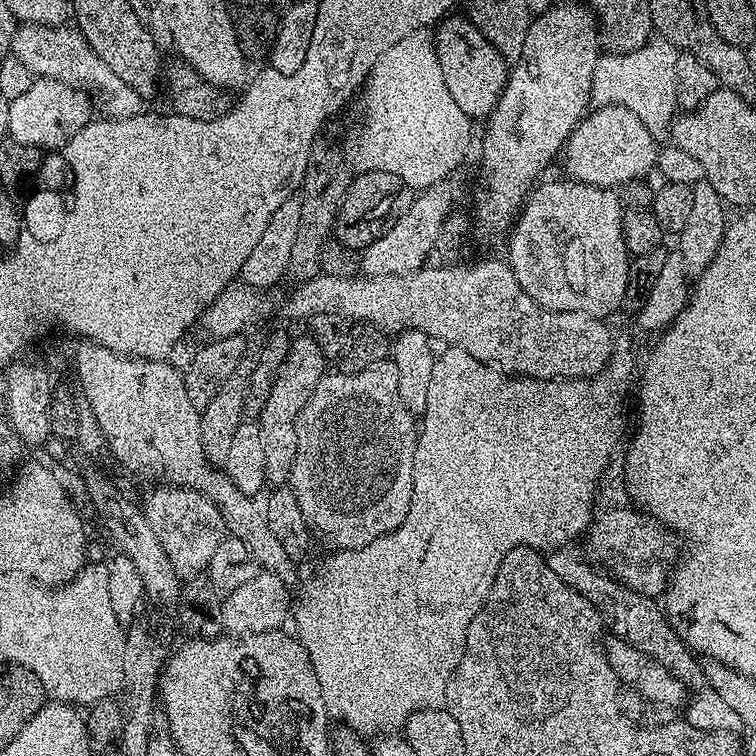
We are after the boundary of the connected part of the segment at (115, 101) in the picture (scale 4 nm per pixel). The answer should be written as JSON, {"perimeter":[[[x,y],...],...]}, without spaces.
{"perimeter":[[[25,24],[16,29],[11,55],[16,56],[20,62],[35,77],[41,79],[62,80],[74,88],[84,91],[90,98],[93,107],[99,115],[107,119],[120,119],[139,115],[142,111],[144,98],[130,86],[110,66],[93,52],[93,48],[85,40],[85,36],[74,26],[67,24],[44,25]]]}

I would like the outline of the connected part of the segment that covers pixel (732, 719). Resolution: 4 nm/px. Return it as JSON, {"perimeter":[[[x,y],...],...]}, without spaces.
{"perimeter":[[[572,546],[551,549],[546,556],[550,570],[554,570],[554,574],[558,574],[558,578],[562,578],[566,586],[570,586],[570,590],[582,594],[586,602],[593,604],[596,613],[600,615],[601,625],[611,635],[630,642],[634,650],[642,650],[642,654],[646,654],[650,659],[669,668],[678,679],[684,681],[689,689],[701,687],[693,696],[691,693],[686,700],[686,709],[688,708],[686,719],[690,726],[698,730],[739,733],[744,728],[742,718],[705,681],[703,667],[699,661],[697,664],[693,653],[672,629],[672,623],[665,616],[663,607],[653,597],[643,596],[630,590],[607,572],[593,566],[579,551],[577,552],[572,549]]]}

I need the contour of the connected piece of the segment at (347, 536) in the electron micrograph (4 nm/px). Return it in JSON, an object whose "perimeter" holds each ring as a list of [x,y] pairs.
{"perimeter":[[[381,362],[344,372],[337,376],[324,375],[302,410],[296,424],[298,454],[294,458],[290,481],[302,518],[308,523],[308,531],[317,541],[325,540],[332,550],[366,546],[374,542],[374,538],[382,538],[406,522],[412,501],[414,450],[418,439],[417,421],[402,398],[398,398],[398,370],[393,364]]]}

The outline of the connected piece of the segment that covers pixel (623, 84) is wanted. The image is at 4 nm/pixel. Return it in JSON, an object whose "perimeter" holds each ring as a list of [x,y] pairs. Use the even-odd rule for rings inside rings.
{"perimeter":[[[649,38],[641,48],[633,52],[604,54],[594,66],[591,103],[596,106],[617,104],[634,114],[650,130],[653,138],[665,135],[674,113],[677,111],[674,94],[674,62],[678,49],[669,40]]]}

